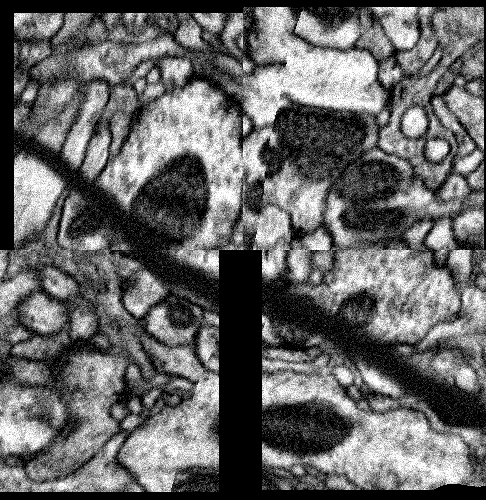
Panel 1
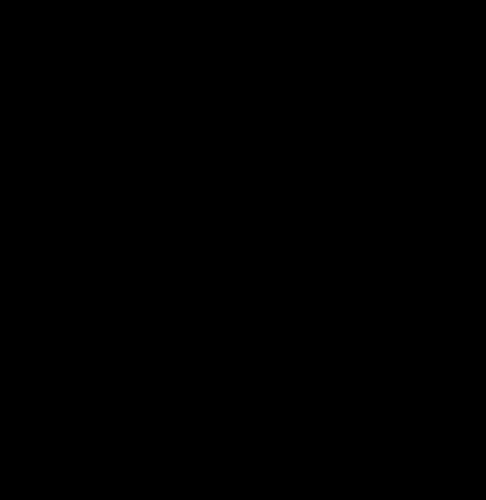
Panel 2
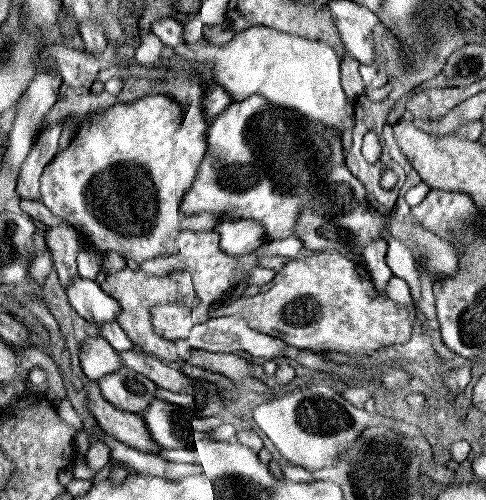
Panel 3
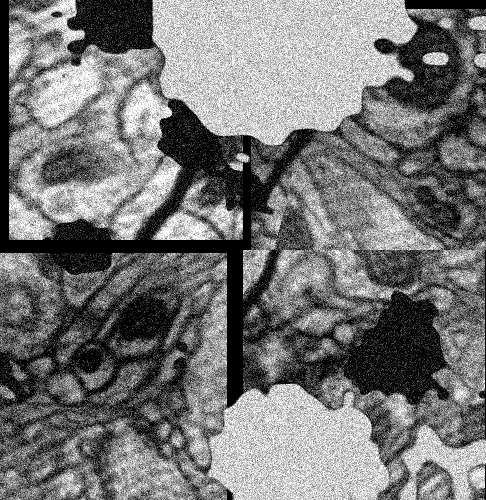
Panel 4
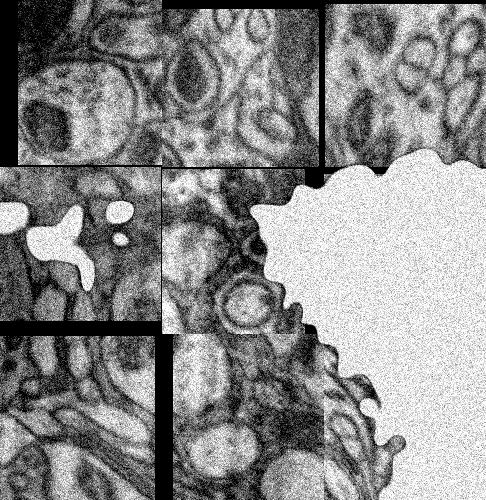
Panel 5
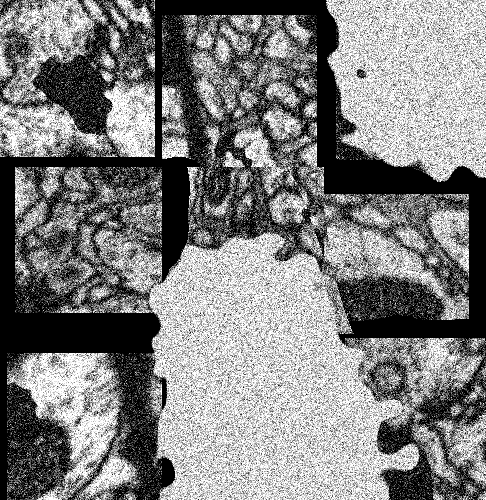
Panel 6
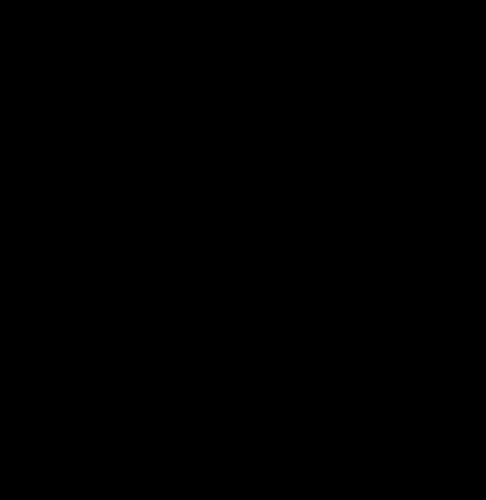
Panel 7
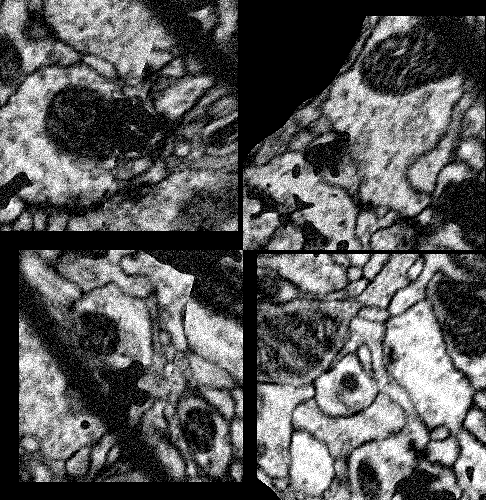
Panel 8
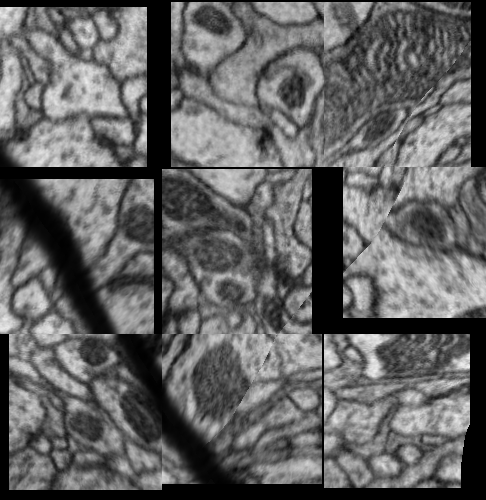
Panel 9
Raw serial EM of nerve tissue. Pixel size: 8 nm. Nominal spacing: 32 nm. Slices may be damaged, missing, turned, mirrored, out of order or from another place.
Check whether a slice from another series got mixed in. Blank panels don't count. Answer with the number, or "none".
5

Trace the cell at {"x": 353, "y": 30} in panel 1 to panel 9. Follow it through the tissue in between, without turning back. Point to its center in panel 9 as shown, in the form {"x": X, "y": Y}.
{"x": 210, "y": 34}

